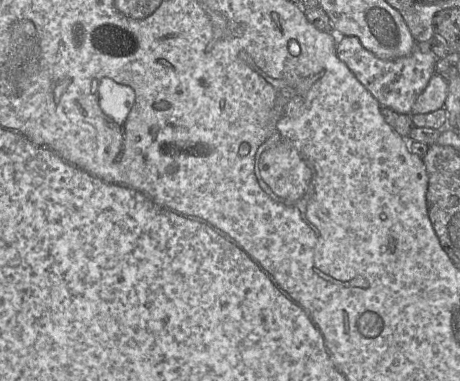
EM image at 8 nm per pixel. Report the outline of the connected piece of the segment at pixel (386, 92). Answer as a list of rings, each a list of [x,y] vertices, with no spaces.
[[[338,36],[337,57],[344,62],[359,82],[371,93],[381,107],[401,114],[413,115],[415,101],[435,74],[437,57],[425,47],[416,47],[409,55],[394,60],[383,60],[363,47],[354,36]]]

